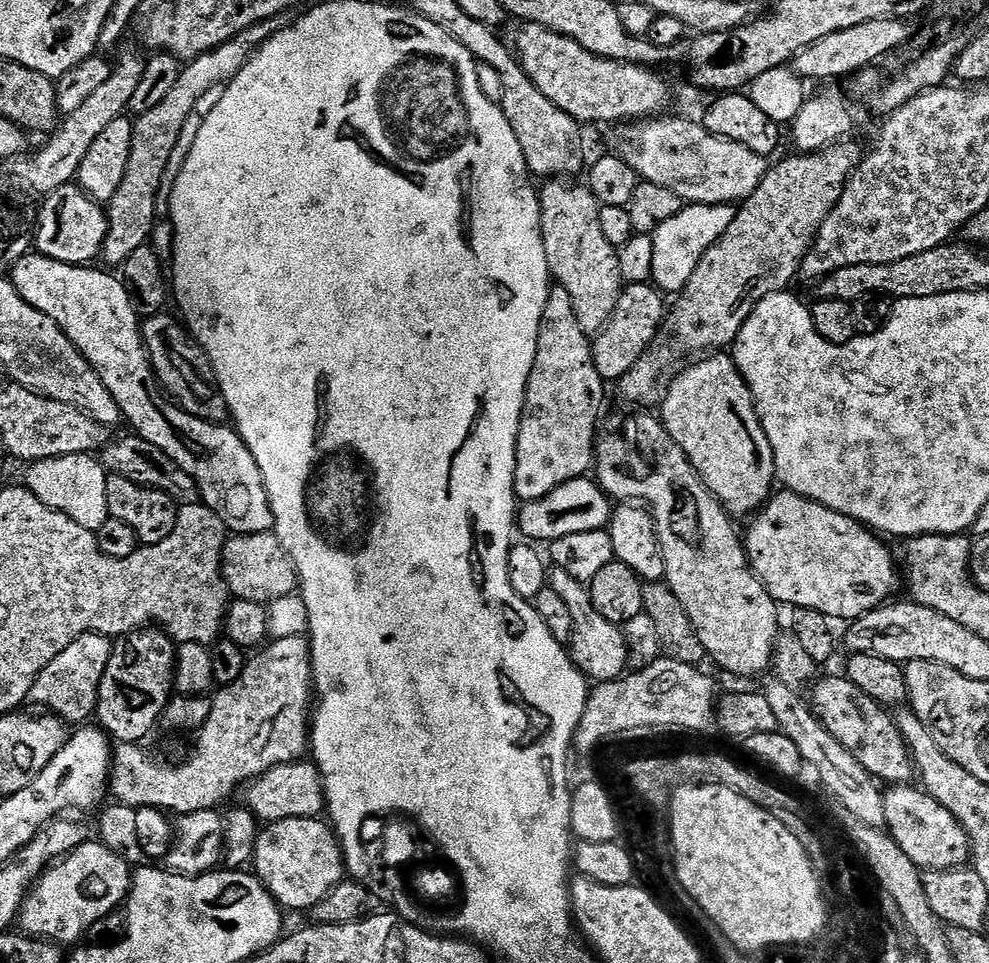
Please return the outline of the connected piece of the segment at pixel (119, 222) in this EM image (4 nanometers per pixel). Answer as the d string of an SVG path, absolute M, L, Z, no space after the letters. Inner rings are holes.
M275 16L273 20L264 20L260 24L250 26L222 46L187 61L181 67L180 77L170 90L170 95L160 105L154 106L154 110L146 110L135 117L129 162L126 164L117 193L106 206L108 236L104 240L102 251L105 265L123 266L126 258L134 254L134 250L149 243L152 230L158 223L155 211L158 190L161 189L162 178L165 177L166 166L169 165L170 157L174 155L174 146L178 146L178 138L182 135L182 126L186 126L186 118L190 118L190 114L194 114L201 107L200 99L210 95L212 91L215 93L221 86L228 85L236 77L238 70L246 66L249 58L285 26L285 17Z

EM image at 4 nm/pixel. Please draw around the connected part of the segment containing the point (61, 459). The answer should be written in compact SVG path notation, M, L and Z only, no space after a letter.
M95 455L59 456L35 461L28 472L26 486L46 506L66 514L78 526L96 532L110 519L108 503L106 502L106 486L109 473L104 471L104 465Z

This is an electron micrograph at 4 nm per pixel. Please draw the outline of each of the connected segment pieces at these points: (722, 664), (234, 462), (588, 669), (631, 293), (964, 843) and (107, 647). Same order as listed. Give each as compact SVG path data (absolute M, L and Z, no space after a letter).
M640 410L637 416L628 416L625 420L612 420L603 425L602 431L596 437L596 451L594 453L594 476L598 481L600 489L616 502L643 502L656 524L656 541L660 544L660 556L664 560L664 580L668 588L673 592L673 596L678 598L682 604L682 609L689 615L690 622L697 632L698 641L707 652L707 659L713 660L720 668L725 668L728 672L733 672L736 676L760 676L763 677L769 669L773 667L773 656L777 637L781 635L780 616L778 605L772 599L772 595L764 589L764 583L759 580L756 573L752 571L752 565L748 562L748 553L744 550L744 542L741 533L736 533L733 517L724 511L723 504L708 491L708 487L700 481L700 475L694 470L694 466L686 458L682 446L670 438L670 434L664 429L663 423L655 415L647 416L647 411Z
M29 254L20 259L10 270L10 279L18 294L34 310L46 314L74 342L74 346L86 358L86 362L102 378L102 386L110 390L110 398L118 402L118 410L135 435L141 436L150 446L158 446L166 458L170 458L179 468L194 478L196 489L200 491L200 500L224 523L229 533L249 536L259 532L272 532L274 521L266 486L262 482L262 470L254 462L254 454L242 442L235 427L225 426L220 422L203 420L191 416L185 408L170 402L144 346L141 317L136 315L134 306L130 306L130 294L124 288L123 279L111 276L103 267L67 264L39 254Z
M553 567L550 572L550 587L562 602L566 602L570 610L570 618L574 618L570 655L576 669L592 682L618 680L625 675L628 664L628 644L624 641L621 625L606 622L596 610L592 602L591 591L583 583L571 577L564 569Z
M651 283L628 284L620 293L618 306L604 331L592 345L594 362L600 377L606 382L618 382L642 358L642 354L656 341L656 335L666 324L665 297Z
M892 786L884 792L886 831L902 846L906 858L924 872L950 871L963 868L970 860L970 841L966 830L929 792L916 786Z
M87 632L79 636L38 678L32 687L31 703L41 704L41 709L51 715L59 716L61 720L72 726L85 723L87 716L91 717L96 710L98 690L102 682L102 674L106 674L106 662L110 662L113 641L107 636L99 636L97 632Z

